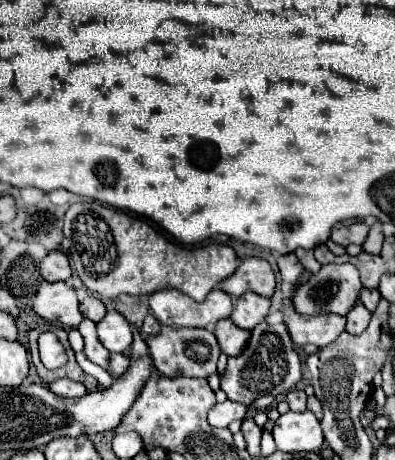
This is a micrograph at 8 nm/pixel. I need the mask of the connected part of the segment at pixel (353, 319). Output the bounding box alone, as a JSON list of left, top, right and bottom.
[347,303,371,335]

